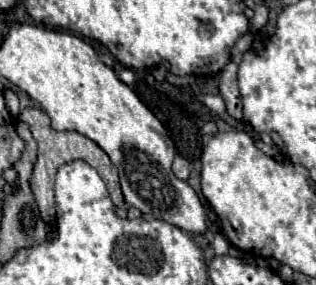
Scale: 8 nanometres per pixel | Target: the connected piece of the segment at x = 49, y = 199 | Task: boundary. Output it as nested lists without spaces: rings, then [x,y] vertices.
[[[34,109],[34,121],[30,125],[30,131],[34,135],[34,139],[38,141],[38,159],[34,163],[34,173],[32,173],[32,181],[30,181],[30,187],[32,187],[32,193],[34,193],[34,199],[36,199],[36,205],[40,209],[40,215],[44,221],[52,221],[54,219],[54,175],[56,175],[56,169],[68,161],[74,161],[74,159],[82,159],[86,161],[88,165],[92,165],[98,175],[102,177],[102,181],[106,183],[108,191],[110,191],[110,197],[114,201],[116,207],[122,207],[124,205],[124,197],[122,197],[122,191],[120,191],[120,183],[118,183],[118,171],[116,167],[110,163],[108,155],[96,145],[92,143],[88,137],[76,133],[76,131],[54,131],[50,127],[50,119],[46,113],[42,113],[40,109]]]

